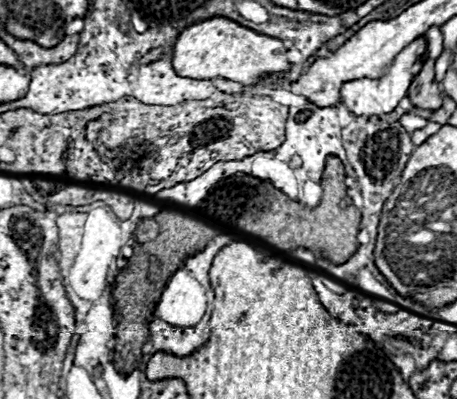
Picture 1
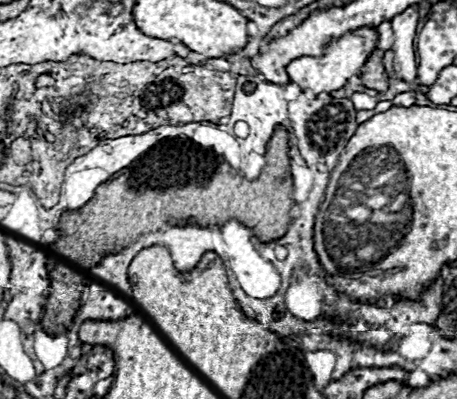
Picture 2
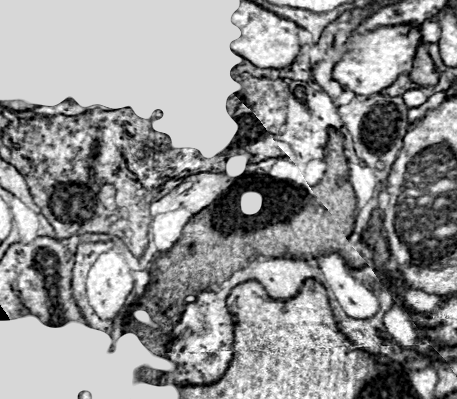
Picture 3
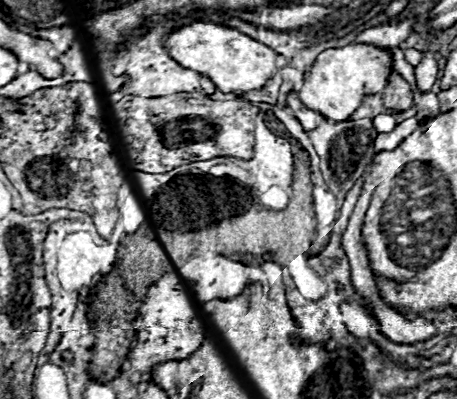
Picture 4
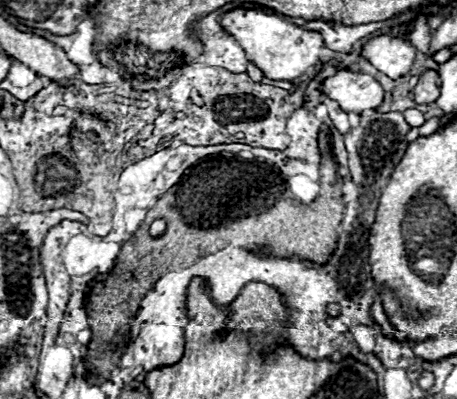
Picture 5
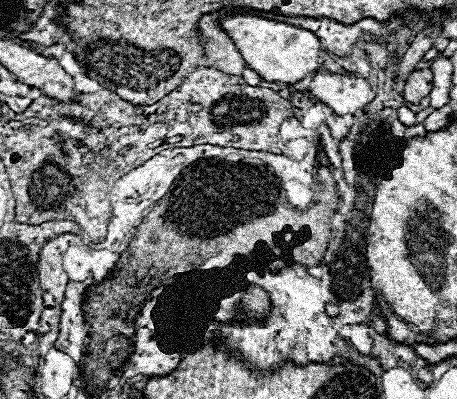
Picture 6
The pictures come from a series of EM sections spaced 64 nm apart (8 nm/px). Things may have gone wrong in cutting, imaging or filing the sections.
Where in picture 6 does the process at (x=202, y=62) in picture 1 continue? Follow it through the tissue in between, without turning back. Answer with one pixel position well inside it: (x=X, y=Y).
(x=282, y=54)

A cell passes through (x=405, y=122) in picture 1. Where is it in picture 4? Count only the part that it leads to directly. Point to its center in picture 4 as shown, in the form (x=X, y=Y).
(x=385, y=124)

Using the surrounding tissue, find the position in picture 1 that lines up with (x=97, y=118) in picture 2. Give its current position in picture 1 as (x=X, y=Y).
(x=153, y=165)

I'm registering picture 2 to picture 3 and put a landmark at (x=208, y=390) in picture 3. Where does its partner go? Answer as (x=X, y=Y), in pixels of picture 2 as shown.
(x=123, y=331)

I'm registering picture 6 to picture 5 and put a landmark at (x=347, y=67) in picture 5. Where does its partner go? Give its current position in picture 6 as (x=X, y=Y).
(x=337, y=66)

